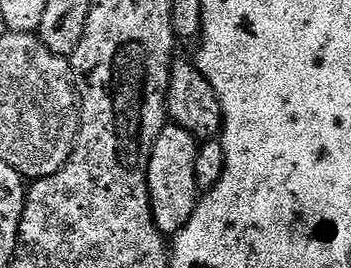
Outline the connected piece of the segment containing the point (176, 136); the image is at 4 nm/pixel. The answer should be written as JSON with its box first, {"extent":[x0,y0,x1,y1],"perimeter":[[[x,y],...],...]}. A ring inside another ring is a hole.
{"extent":[148,123,200,234],"perimeter":[[[167,123],[166,127],[153,137],[152,144],[157,146],[158,152],[149,149],[148,183],[150,186],[150,207],[158,204],[154,214],[154,225],[163,234],[177,234],[190,220],[190,215],[195,212],[200,200],[200,189],[197,178],[190,180],[190,160],[196,162],[199,145],[188,130],[178,124]]]}

